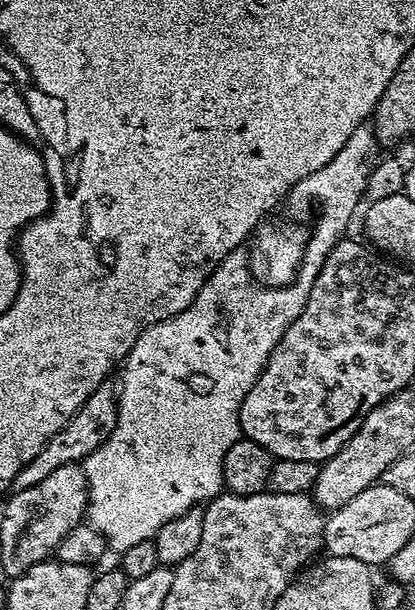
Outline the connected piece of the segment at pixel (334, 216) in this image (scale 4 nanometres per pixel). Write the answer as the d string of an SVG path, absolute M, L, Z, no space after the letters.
M367 125L360 126L352 133L350 140L346 140L342 152L338 152L338 156L334 156L334 160L330 160L330 164L326 164L326 168L306 176L306 180L299 182L293 189L290 195L291 201L300 202L303 198L317 198L320 201L321 210L321 214L316 218L316 227L308 234L308 243L304 246L304 255L300 261L300 271L296 273L296 281L288 286L261 286L254 281L249 270L249 251L244 248L231 250L226 256L226 260L222 260L222 264L218 264L218 268L206 280L206 284L198 292L196 299L185 310L178 312L170 320L162 320L158 324L146 328L138 336L134 348L130 348L128 357L122 363L124 383L119 383L118 386L118 420L114 432L110 432L110 436L104 441L102 448L98 448L82 463L84 475L88 481L87 525L93 526L107 540L113 551L122 552L134 544L139 544L141 540L155 539L158 528L162 528L162 524L174 520L174 516L182 516L182 512L186 512L190 508L211 502L217 494L225 489L223 461L226 460L226 452L229 452L231 446L242 438L240 432L242 400L246 396L246 392L250 392L250 388L254 388L258 376L263 372L265 364L268 363L270 352L274 352L274 348L278 344L278 340L282 340L286 328L290 328L290 324L294 324L294 320L298 320L298 316L302 316L302 308L306 308L306 300L310 300L310 288L314 288L314 280L318 280L318 272L322 272L322 264L326 264L326 256L330 256L332 249L349 233L348 225L351 224L352 217L356 214L356 205L364 198L364 185L370 169L368 157L371 156L372 149L377 149L377 146L376 135L372 133L371 129Z

